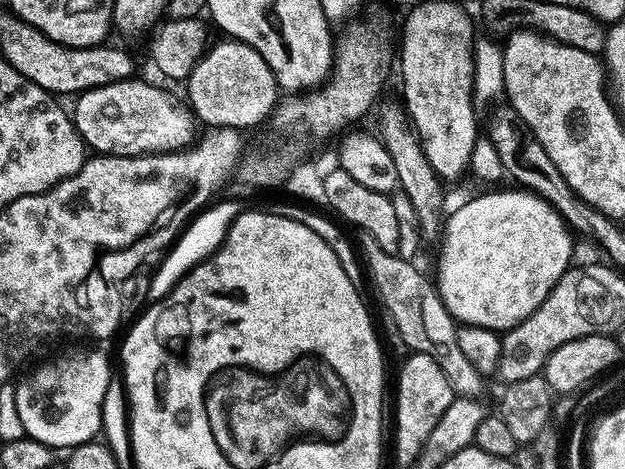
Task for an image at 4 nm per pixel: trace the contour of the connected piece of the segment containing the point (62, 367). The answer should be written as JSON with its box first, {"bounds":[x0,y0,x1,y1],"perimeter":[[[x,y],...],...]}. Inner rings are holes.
{"bounds":[16,350,114,448],"perimeter":[[[92,350],[81,358],[60,358],[57,362],[48,362],[45,366],[38,367],[33,372],[32,378],[16,386],[18,416],[22,420],[25,435],[51,448],[57,446],[75,448],[81,446],[83,442],[93,441],[101,433],[103,397],[106,396],[107,385],[112,379],[114,379],[112,366],[108,363],[107,356],[100,350]]]}

